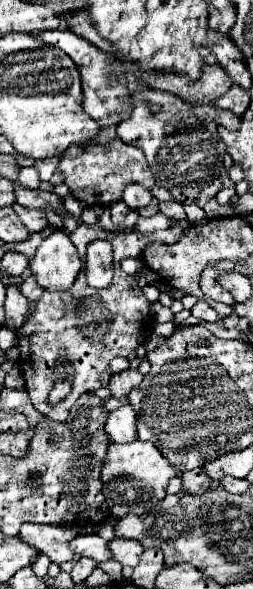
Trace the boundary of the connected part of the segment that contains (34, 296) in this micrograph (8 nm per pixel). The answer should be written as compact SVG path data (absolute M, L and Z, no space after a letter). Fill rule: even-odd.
M30 276L30 278L26 278L24 282L22 282L22 286L20 286L20 292L28 298L28 300L38 300L40 298L40 292L42 292L42 288L38 286L38 282L36 282L36 278L34 276Z

